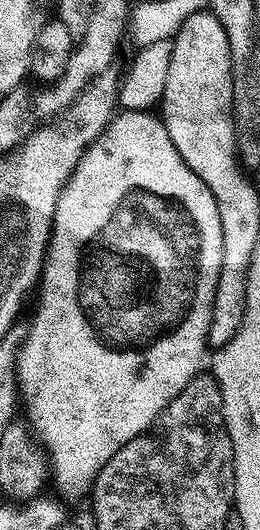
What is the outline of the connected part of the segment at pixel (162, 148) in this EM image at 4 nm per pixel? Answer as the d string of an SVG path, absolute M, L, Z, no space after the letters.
M124 110L109 123L104 134L85 149L73 174L65 182L59 200L55 204L53 233L49 235L49 248L45 252L45 264L41 268L39 289L41 299L37 302L37 315L29 326L29 335L17 354L17 381L23 400L29 404L28 421L36 437L43 443L51 463L51 474L65 486L81 486L93 479L135 436L152 426L163 408L187 388L190 380L198 377L201 357L207 351L211 308L215 300L215 284L219 284L219 268L223 268L223 228L219 220L219 208L211 188L191 172L191 168L179 156L165 123L154 113L143 110Z

